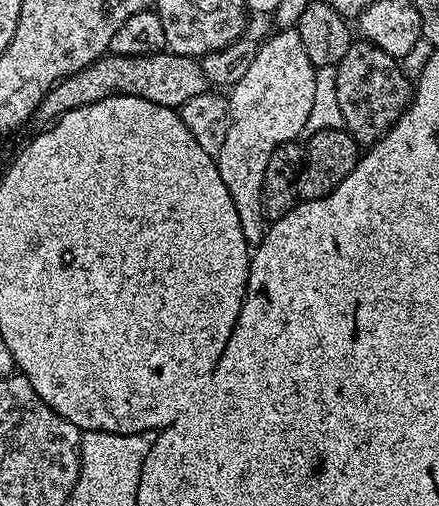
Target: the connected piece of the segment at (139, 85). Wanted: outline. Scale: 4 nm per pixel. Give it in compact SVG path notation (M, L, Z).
M162 51L148 56L113 56L104 54L89 66L77 70L77 74L69 74L57 86L43 96L39 109L35 111L34 123L47 126L59 119L69 110L77 110L81 106L89 106L93 102L101 102L114 96L132 96L145 98L145 102L157 102L157 106L179 109L189 98L208 91L209 85L203 65L196 57L182 56L176 52Z

